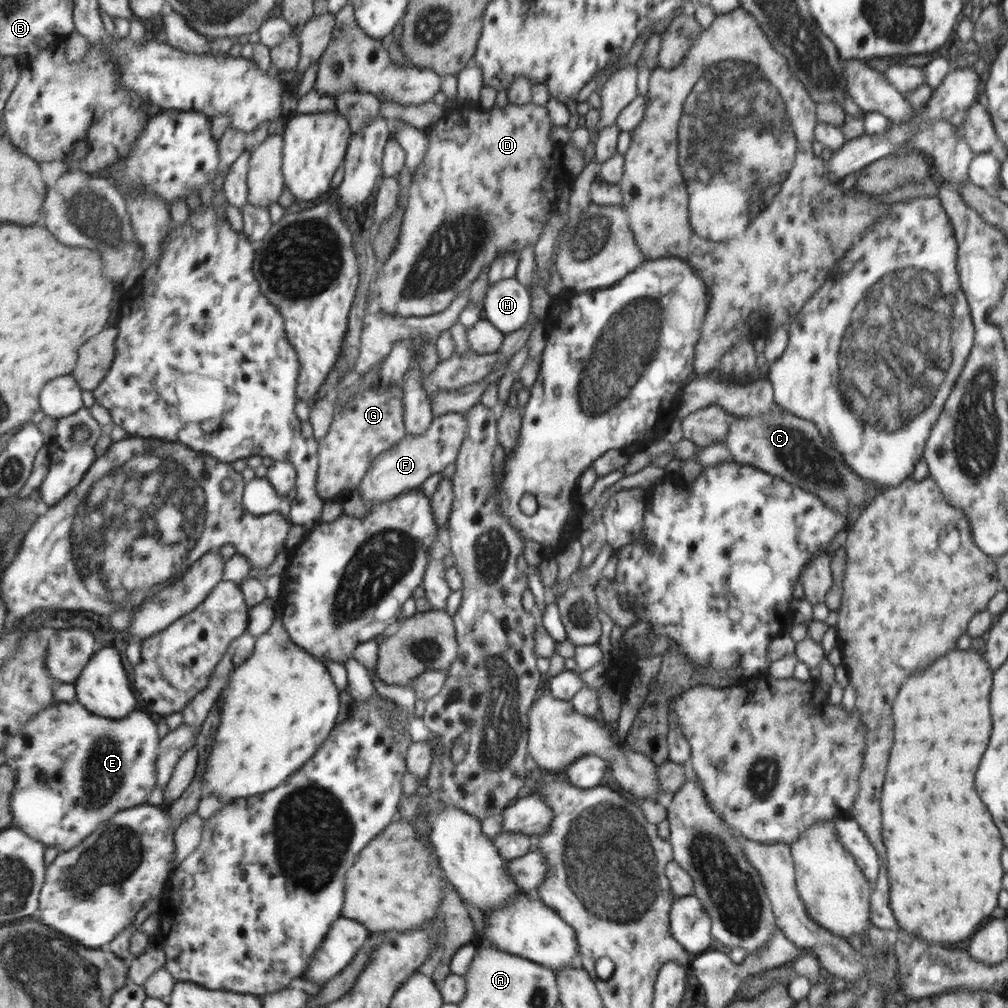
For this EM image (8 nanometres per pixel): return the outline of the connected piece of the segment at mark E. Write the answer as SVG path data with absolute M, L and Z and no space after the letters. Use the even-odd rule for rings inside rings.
M77 700L75 702L57 702L45 711L41 711L35 719L29 720L30 722L25 724L25 727L21 728L20 732L17 732L12 739L8 740L7 746L1 750L1 753L5 755L5 764L16 770L16 790L27 790L27 792L33 792L33 790L45 790L45 794L47 794L47 796L43 796L43 802L41 802L41 804L33 804L33 802L37 802L37 800L35 800L37 796L17 796L16 794L13 794L11 806L14 818L13 827L29 832L29 836L41 840L45 846L54 845L57 848L61 848L61 850L59 850L59 853L61 853L79 846L79 844L81 844L83 840L89 838L89 835L93 834L95 830L99 830L101 823L109 821L109 819L115 817L119 811L146 804L147 798L149 798L149 792L158 785L157 759L160 758L160 744L162 739L159 738L159 728L157 728L157 724L151 720L149 714L142 712L141 709L137 710L137 712L132 712L131 715L122 720L110 719L111 718L105 718L105 716L97 716L96 713L85 708L85 705ZM71 744L77 744L77 748L73 750L73 754L63 756L63 754L65 754L63 750L65 750L67 746L71 746Z

